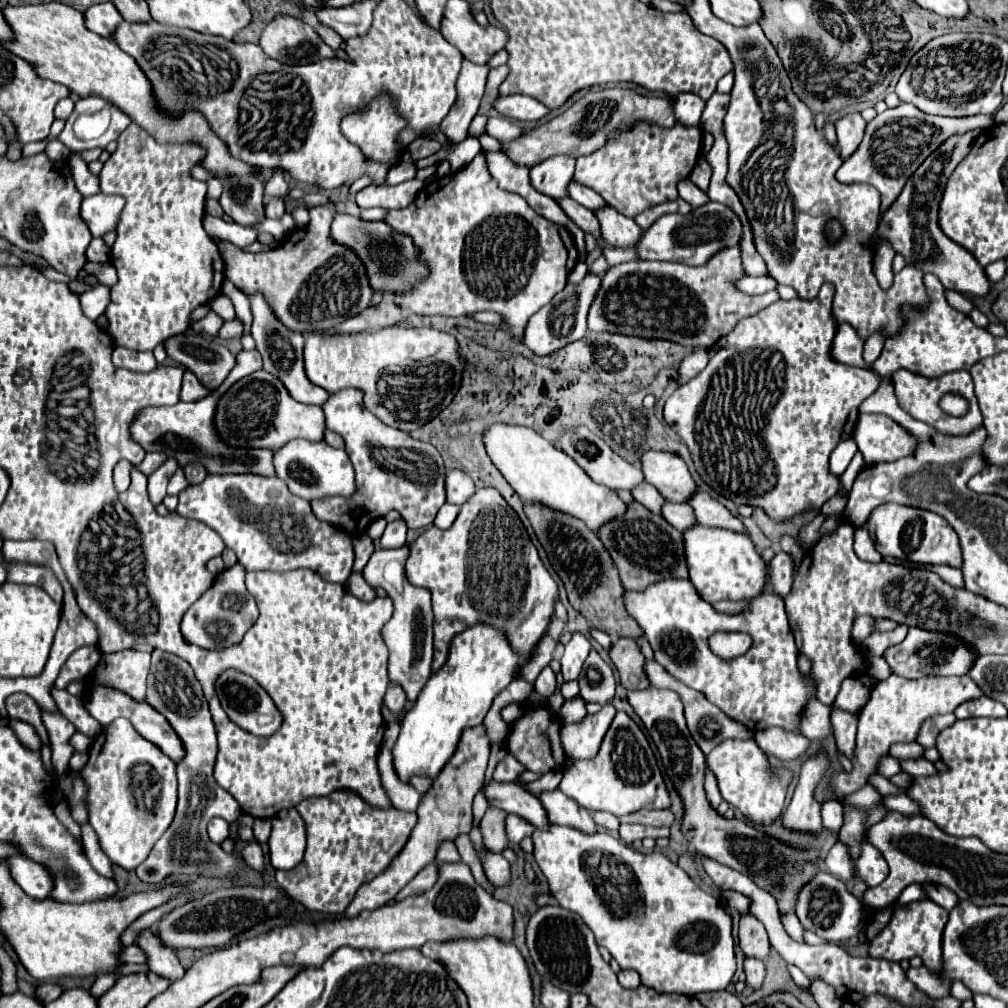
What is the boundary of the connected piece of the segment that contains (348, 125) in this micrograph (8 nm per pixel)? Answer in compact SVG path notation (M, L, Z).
M377 98L361 114L349 114L341 120L341 132L347 140L357 144L367 158L379 162L393 162L397 156L397 132L405 122L397 116L391 100Z

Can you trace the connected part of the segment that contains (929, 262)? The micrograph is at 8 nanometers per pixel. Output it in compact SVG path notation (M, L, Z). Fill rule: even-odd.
M981 130L967 132L963 136L953 136L945 140L907 180L903 192L897 196L893 206L883 212L879 226L871 238L875 246L881 242L889 242L897 254L905 258L907 264L917 266L921 272L931 272L935 274L945 288L955 288L959 294L975 294L975 296L987 296L991 290L991 282L987 280L987 274L983 266L969 254L965 248L949 240L939 224L937 224L937 210L939 210L939 200L945 190L949 174L955 170L955 166L969 154L971 142L979 136Z

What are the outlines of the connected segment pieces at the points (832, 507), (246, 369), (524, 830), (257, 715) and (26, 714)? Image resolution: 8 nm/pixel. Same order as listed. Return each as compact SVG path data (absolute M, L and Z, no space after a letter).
M835 496L835 498L831 498L831 500L821 508L821 512L823 512L823 514L831 514L831 516L841 516L845 504L847 504L847 498Z
M241 350L237 354L237 362L233 366L233 370L229 372L229 376L225 378L225 382L211 390L205 398L197 400L197 402L179 402L175 406L167 406L167 408L157 408L157 410L143 410L135 422L133 422L133 430L131 436L137 444L143 446L145 452L165 452L167 456L175 458L179 466L187 466L187 464L201 464L205 466L207 474L259 474L259 476L277 476L277 472L273 470L273 450L265 450L265 448L231 448L229 444L221 442L221 436L217 434L215 426L213 426L213 412L217 408L219 396L225 394L225 390L229 390L229 386L233 386L237 380L241 380L243 376L253 374L255 370L261 368L261 354L257 350Z
M513 814L507 816L505 824L507 824L507 838L513 844L519 844L523 838L527 838L527 836L531 836L535 832L535 828L529 822L525 822L523 818L517 818Z
M227 670L217 680L217 696L221 700L223 710L227 716L241 726L243 730L255 734L255 736L271 736L281 726L281 712L277 712L275 702L269 698L269 694L247 674L241 674L237 670Z
M17 692L17 694L11 694L11 696L5 700L5 706L7 706L9 718L31 724L31 726L35 728L37 736L41 738L43 746L49 746L47 730L45 730L43 720L41 720L41 710L39 710L37 704L33 702L33 698L29 698L29 696L23 694L23 692Z

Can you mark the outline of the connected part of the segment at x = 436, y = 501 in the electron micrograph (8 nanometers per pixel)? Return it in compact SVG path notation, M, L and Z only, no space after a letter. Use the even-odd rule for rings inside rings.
M339 390L337 394L331 394L321 408L325 412L327 428L341 434L345 440L345 450L355 468L357 494L349 500L325 498L311 502L315 516L329 524L339 524L339 516L345 508L367 508L375 518L385 516L389 510L397 510L409 528L433 524L437 510L445 504L445 466L437 448L411 438L403 430L381 424L377 416L365 410L361 390Z

